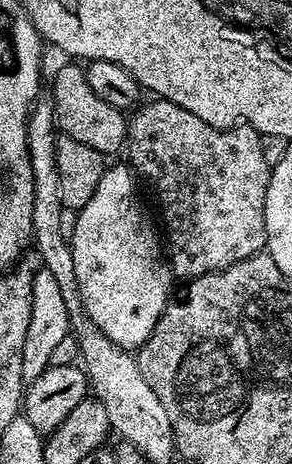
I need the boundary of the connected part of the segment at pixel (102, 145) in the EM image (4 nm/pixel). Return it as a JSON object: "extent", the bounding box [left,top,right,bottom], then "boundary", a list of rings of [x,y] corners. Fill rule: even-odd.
{"extent":[51,61,127,157],"boundary":[[[65,61],[53,75],[51,102],[56,115],[56,130],[67,137],[75,137],[75,141],[83,141],[83,145],[91,145],[91,149],[99,149],[103,156],[112,157],[120,147],[122,150],[126,146],[127,115],[124,110],[103,101],[91,89],[85,70],[76,62]]]}

